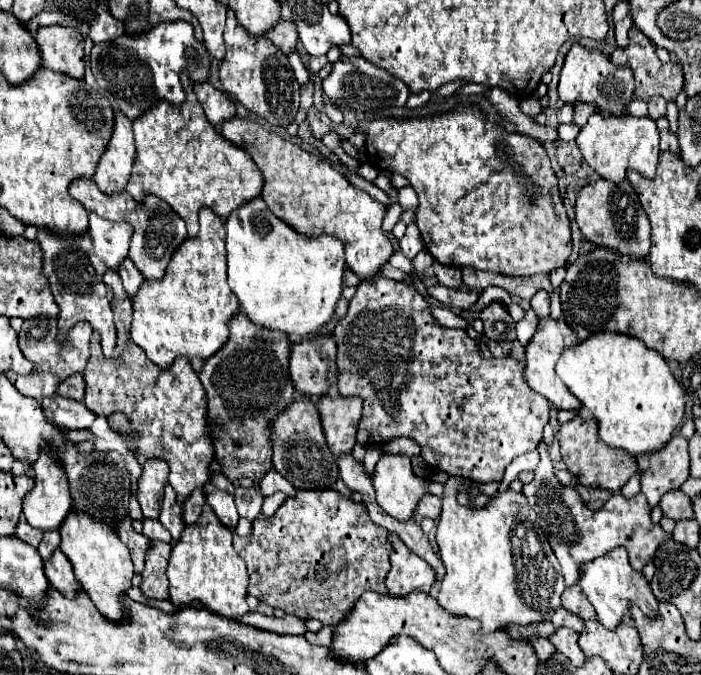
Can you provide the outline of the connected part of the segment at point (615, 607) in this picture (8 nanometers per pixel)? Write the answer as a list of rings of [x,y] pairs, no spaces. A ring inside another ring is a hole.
[[[621,547],[611,549],[603,557],[597,557],[593,561],[587,561],[585,565],[581,565],[581,577],[579,577],[577,585],[581,587],[585,597],[591,601],[591,605],[597,611],[599,621],[607,629],[613,629],[623,621],[623,617],[629,613],[629,603],[635,603],[649,617],[657,615],[657,599],[651,593],[647,577],[643,573],[633,571],[633,567],[629,565],[627,553]]]

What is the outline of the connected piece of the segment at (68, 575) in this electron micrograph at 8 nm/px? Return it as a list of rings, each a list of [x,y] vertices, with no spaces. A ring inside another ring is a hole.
[[[55,549],[53,555],[45,561],[45,575],[51,581],[51,587],[63,593],[65,597],[73,597],[77,589],[81,589],[73,575],[73,567],[69,559],[61,553],[61,549]]]

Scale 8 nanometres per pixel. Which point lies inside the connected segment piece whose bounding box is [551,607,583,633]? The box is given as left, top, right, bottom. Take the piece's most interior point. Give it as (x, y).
(561, 618)

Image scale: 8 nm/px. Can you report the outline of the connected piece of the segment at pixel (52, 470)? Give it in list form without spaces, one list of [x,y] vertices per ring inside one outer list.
[[[41,449],[41,457],[33,463],[35,471],[35,487],[23,497],[23,515],[29,525],[37,529],[57,529],[71,509],[69,501],[69,481],[65,481],[65,469],[61,469],[61,461],[53,457],[51,449]]]

